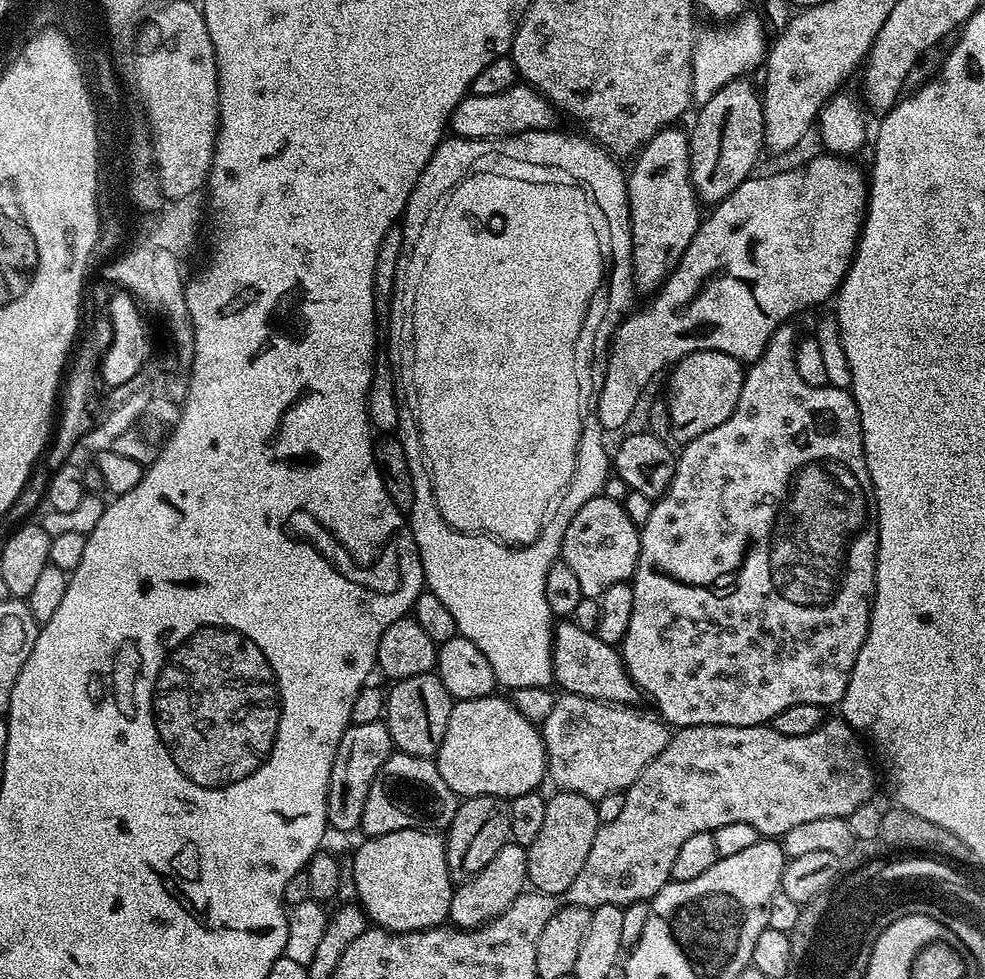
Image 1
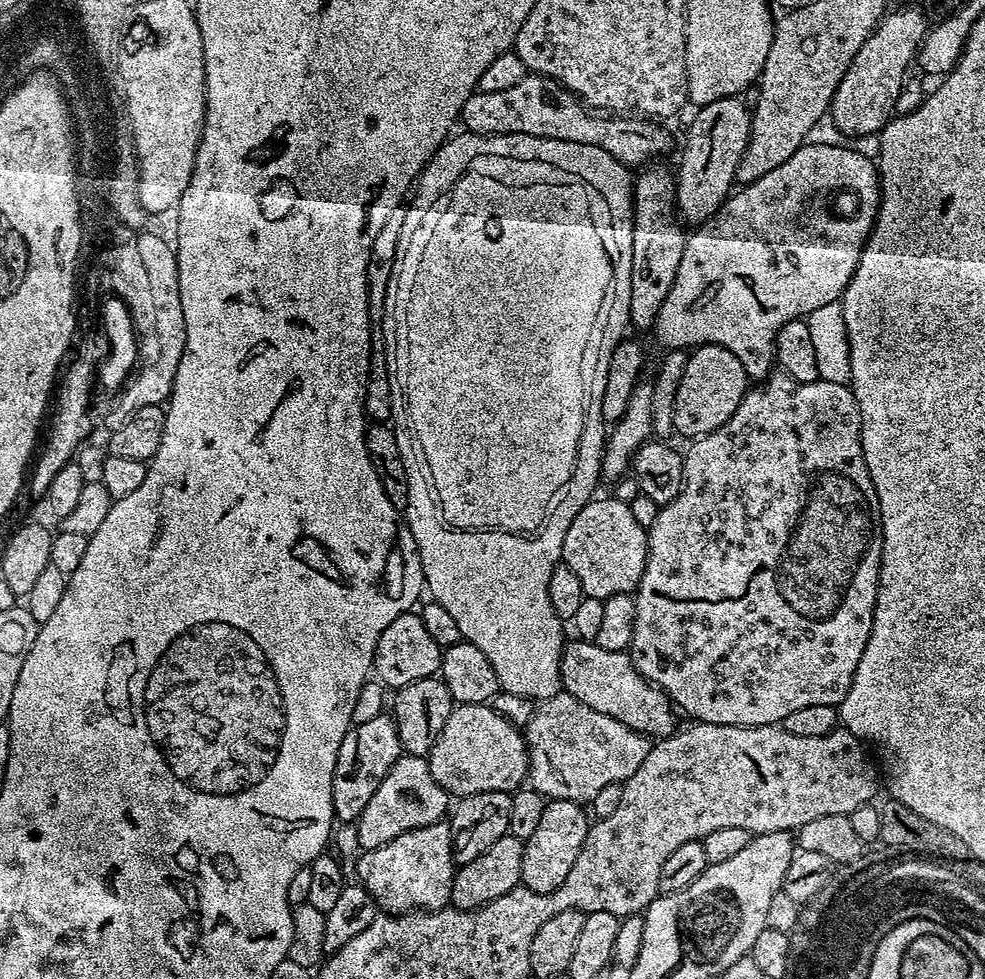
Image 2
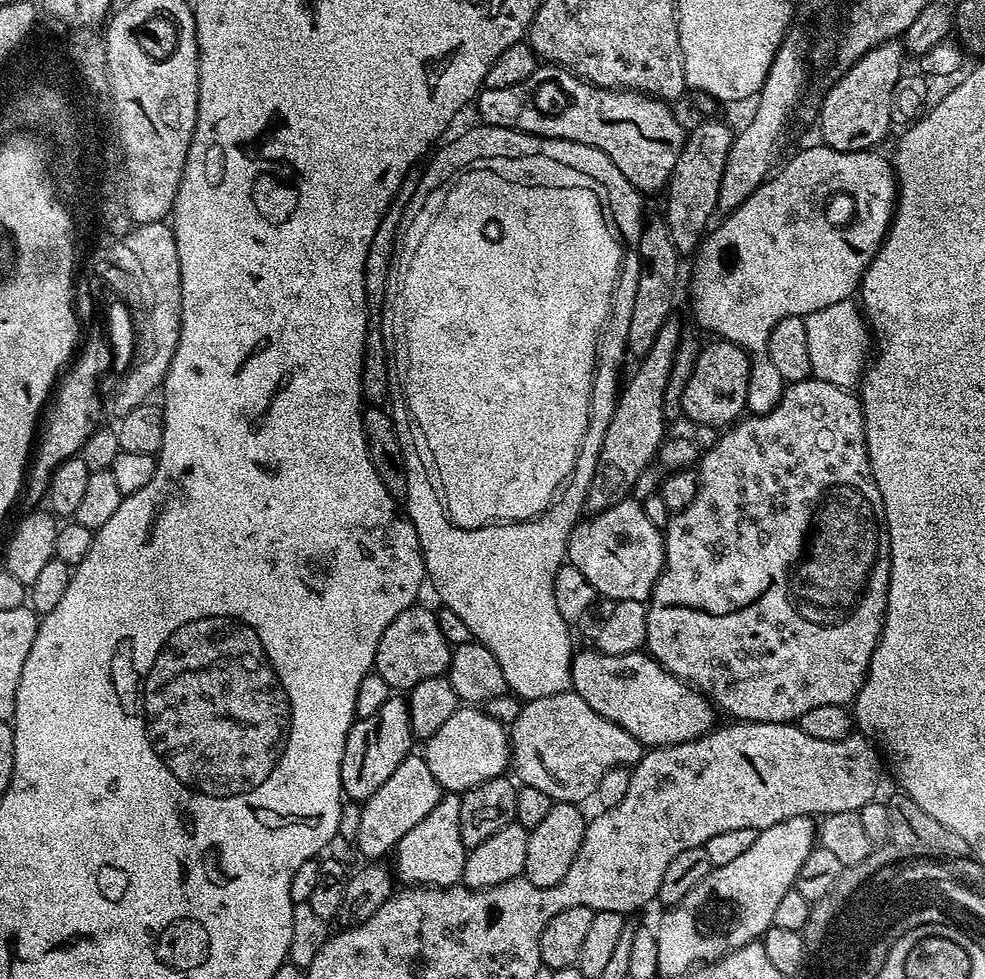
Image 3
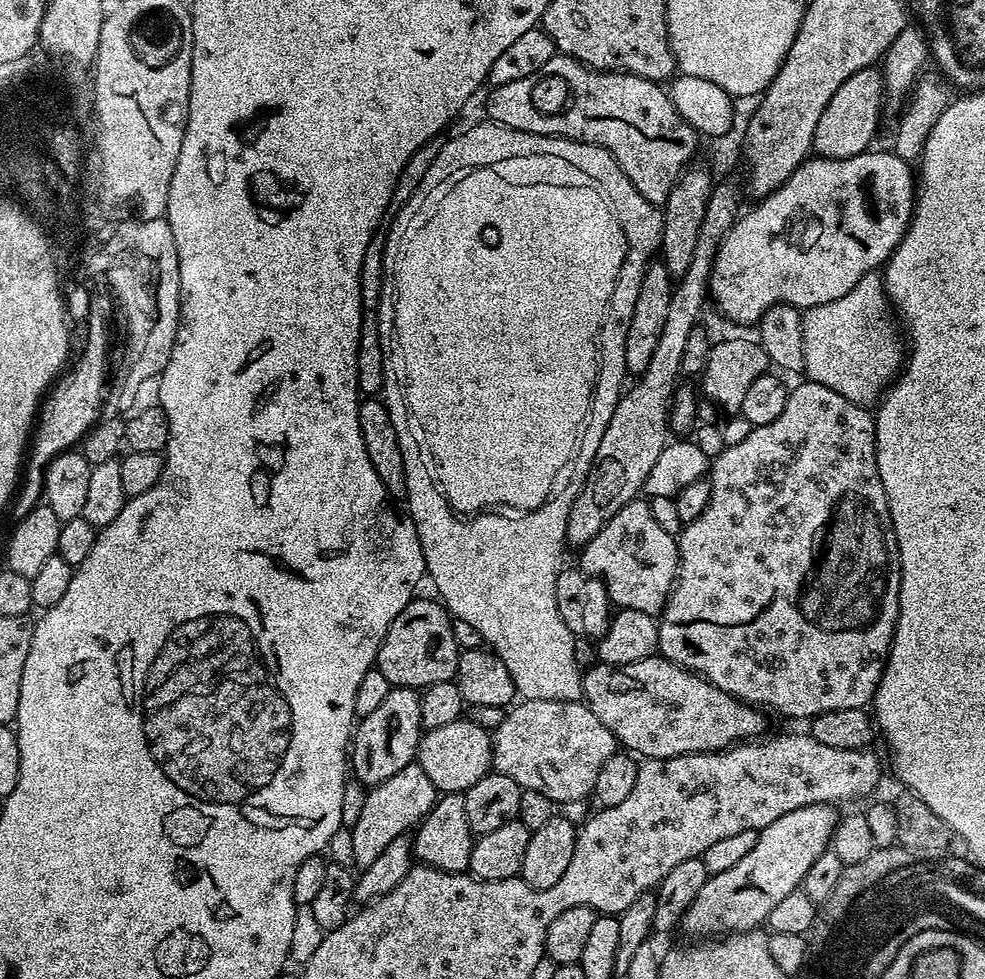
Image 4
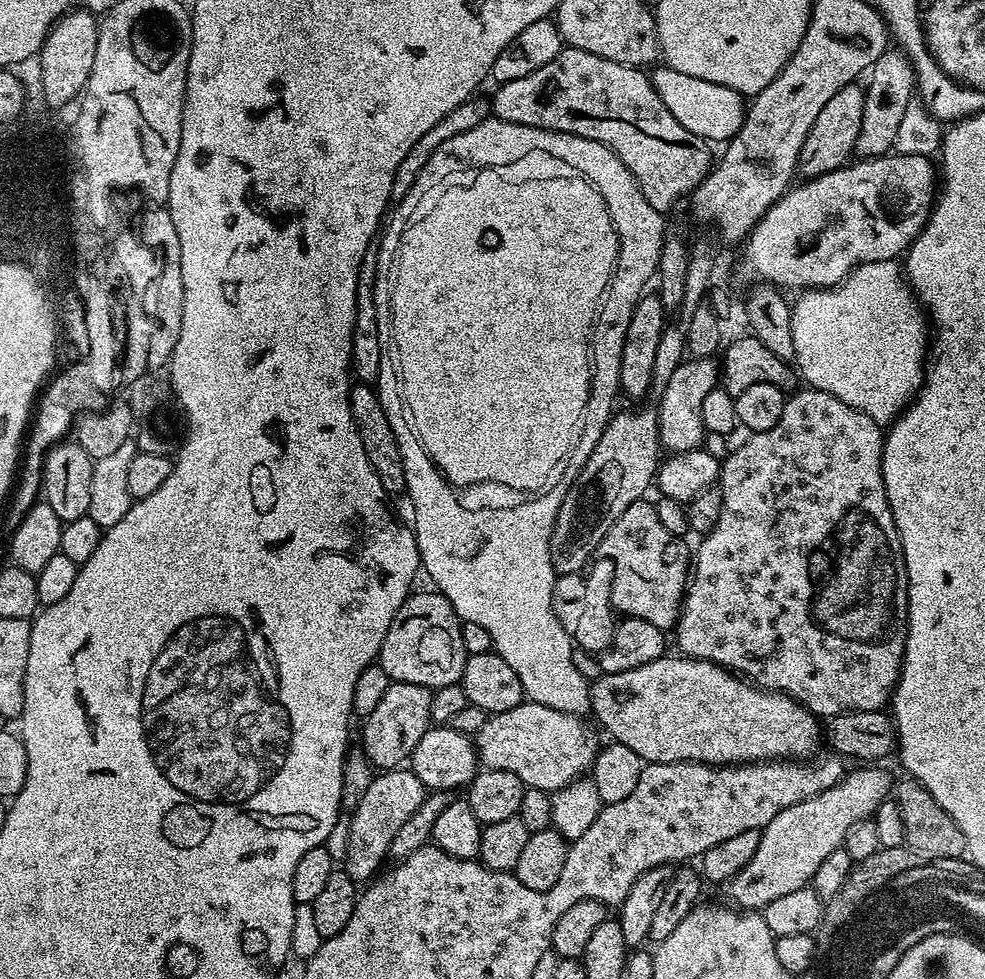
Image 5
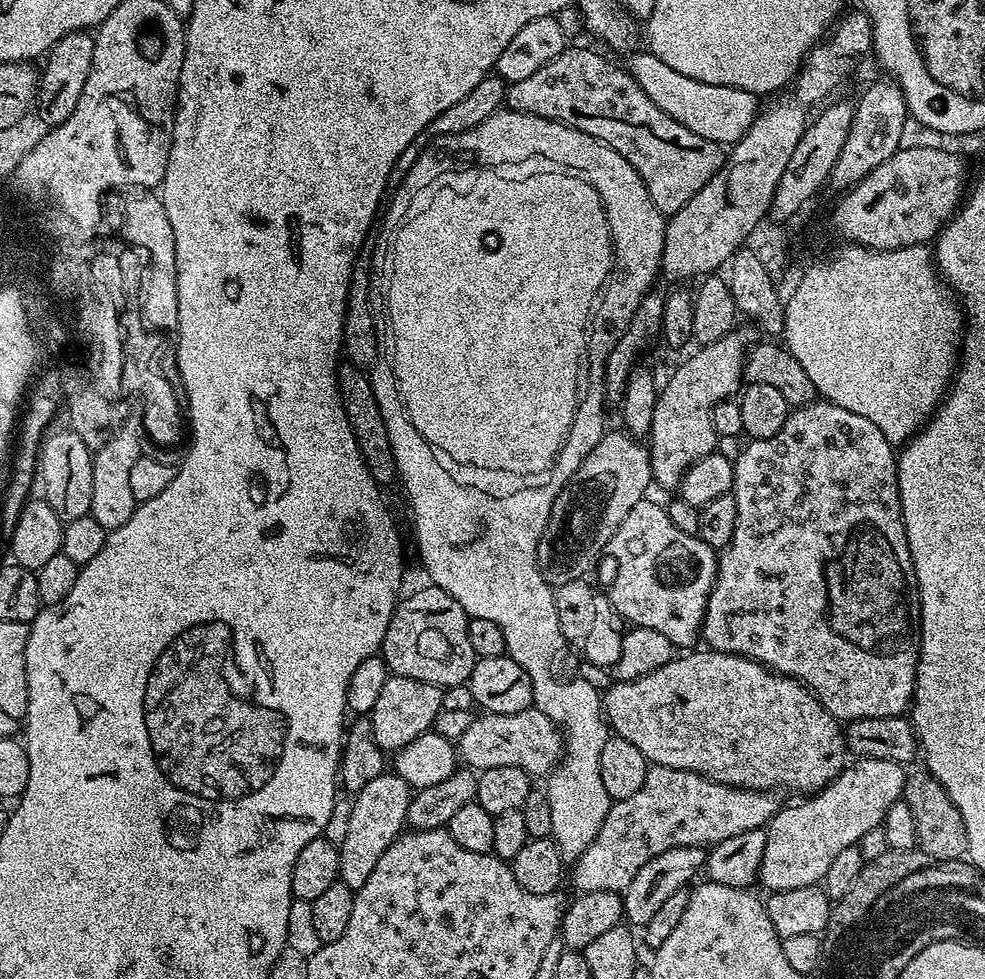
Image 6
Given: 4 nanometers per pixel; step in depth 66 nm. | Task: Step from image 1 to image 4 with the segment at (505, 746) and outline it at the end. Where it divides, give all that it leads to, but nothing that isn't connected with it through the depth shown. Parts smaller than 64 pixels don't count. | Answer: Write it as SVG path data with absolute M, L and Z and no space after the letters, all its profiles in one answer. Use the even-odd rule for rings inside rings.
M467 718L450 722L450 726L427 729L420 737L415 763L420 764L422 770L426 770L426 778L434 782L437 793L463 794L492 768L492 737L489 729L478 726Z

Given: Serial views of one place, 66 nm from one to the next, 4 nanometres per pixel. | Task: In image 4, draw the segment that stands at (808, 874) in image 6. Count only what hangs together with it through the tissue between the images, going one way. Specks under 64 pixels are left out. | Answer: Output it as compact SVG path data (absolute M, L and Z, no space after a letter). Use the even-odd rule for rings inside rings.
M815 804L814 806L802 806L802 810L790 810L790 814L782 814L770 822L770 826L761 828L758 842L754 842L754 850L746 854L730 870L722 870L722 874L709 875L706 886L698 890L698 898L690 902L690 910L680 920L680 928L688 938L719 938L734 932L750 932L759 929L767 921L770 910L778 906L781 898L786 894L797 891L803 885L806 878L806 870L814 866L818 854L829 851L832 835L836 829L838 812L833 805Z

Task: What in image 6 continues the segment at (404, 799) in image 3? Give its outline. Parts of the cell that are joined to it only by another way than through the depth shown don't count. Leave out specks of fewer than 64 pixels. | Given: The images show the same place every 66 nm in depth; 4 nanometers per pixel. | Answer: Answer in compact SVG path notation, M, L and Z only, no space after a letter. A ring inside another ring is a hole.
M383 774L367 782L352 800L350 823L346 838L338 845L340 850L340 881L354 890L365 884L374 870L378 858L405 831L408 818L408 803L412 801L413 789L395 774Z

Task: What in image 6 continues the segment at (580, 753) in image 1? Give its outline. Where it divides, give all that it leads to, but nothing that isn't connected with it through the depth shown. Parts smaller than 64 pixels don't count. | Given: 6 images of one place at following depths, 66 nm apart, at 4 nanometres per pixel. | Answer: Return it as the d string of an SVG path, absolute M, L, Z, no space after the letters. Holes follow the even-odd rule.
M530 707L518 714L480 714L458 742L458 756L467 767L483 770L494 766L518 766L533 778L547 777L565 751L561 729L542 710Z

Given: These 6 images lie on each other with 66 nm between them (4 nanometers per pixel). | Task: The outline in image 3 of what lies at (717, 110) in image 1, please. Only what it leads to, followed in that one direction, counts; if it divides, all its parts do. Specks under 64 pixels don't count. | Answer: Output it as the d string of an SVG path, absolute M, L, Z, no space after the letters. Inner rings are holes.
M704 118L693 132L691 129L687 133L682 154L678 154L678 162L666 185L668 201L664 204L662 219L668 225L674 246L682 254L695 253L713 223L712 215L717 215L722 172L726 170L726 160L734 139L733 129L728 129L720 120L708 119L712 118Z

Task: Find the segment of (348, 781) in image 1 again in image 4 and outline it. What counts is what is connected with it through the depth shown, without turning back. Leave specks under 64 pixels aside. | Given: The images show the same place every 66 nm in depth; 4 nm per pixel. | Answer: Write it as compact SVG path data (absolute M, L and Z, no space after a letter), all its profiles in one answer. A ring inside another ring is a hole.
M389 687L386 699L355 725L350 741L350 772L354 780L363 786L375 786L413 763L420 748L421 720L420 692L415 688Z

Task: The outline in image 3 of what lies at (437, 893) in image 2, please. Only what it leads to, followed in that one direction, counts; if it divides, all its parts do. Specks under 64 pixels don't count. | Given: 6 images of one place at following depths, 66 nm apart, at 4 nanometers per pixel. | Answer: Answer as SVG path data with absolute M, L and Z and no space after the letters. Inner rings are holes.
M444 792L438 806L434 806L434 810L430 810L430 814L414 826L414 830L402 834L394 849L394 876L399 883L401 880L401 885L454 888L463 881L468 849L462 842L461 818L460 796L454 792Z

